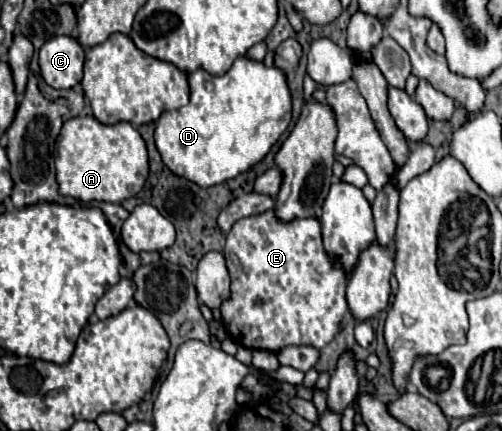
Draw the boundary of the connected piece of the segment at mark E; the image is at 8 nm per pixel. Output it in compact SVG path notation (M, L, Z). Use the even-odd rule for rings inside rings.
M270 209L270 211L264 211L262 215L252 215L252 217L240 219L238 223L234 223L230 233L226 235L224 257L226 257L226 267L230 271L230 277L232 277L232 297L220 307L220 311L222 311L222 319L224 319L224 325L226 325L228 333L230 333L230 337L236 337L234 341L238 345L244 345L244 347L250 347L250 349L264 349L264 351L272 351L272 353L278 353L280 349L284 349L288 345L312 345L316 349L322 349L324 345L328 345L340 333L342 319L344 319L344 315L348 311L348 303L346 303L348 275L346 275L344 267L336 267L338 257L326 253L326 249L322 245L322 227L320 227L320 221L316 217L282 221L282 219L278 219L274 215L274 209Z

